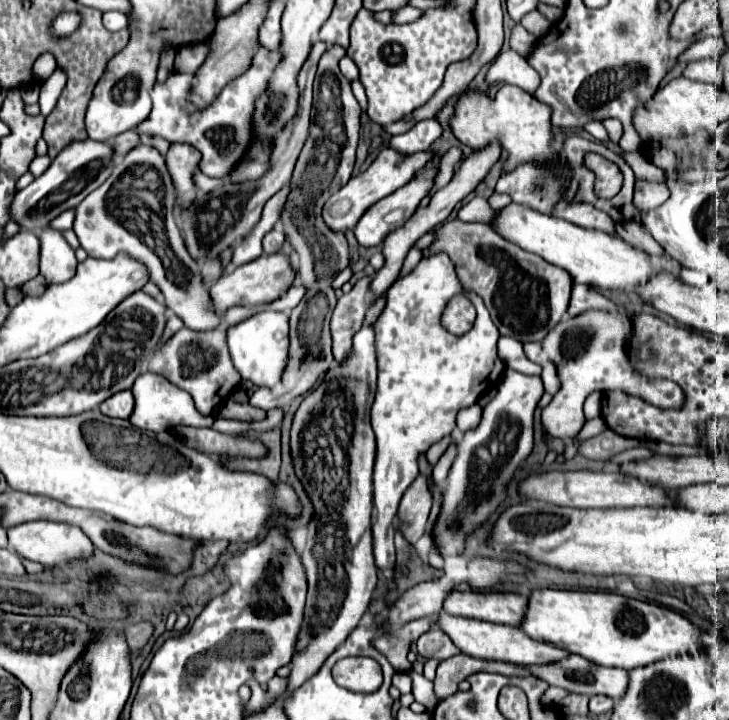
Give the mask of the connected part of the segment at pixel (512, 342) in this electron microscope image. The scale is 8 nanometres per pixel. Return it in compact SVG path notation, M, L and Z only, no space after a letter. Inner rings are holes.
M500 337L498 339L498 357L506 363L506 367L512 367L514 371L526 373L526 375L538 375L540 365L532 363L526 359L522 351L522 343L510 337Z

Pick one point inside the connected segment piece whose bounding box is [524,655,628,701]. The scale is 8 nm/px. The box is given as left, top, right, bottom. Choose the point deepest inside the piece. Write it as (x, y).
(578, 675)

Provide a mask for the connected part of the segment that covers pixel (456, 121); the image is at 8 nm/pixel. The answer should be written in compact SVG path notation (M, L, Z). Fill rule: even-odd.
M502 85L494 99L484 91L466 89L454 103L454 113L448 123L454 137L474 151L484 148L492 139L500 139L502 147L510 153L504 171L510 171L526 161L550 165L556 159L556 149L552 147L550 115L552 111L548 105L540 103L520 87Z

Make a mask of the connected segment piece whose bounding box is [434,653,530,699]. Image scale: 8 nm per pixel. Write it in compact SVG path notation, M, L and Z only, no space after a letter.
M464 653L448 657L440 661L436 669L436 681L434 689L438 699L450 697L452 693L458 691L458 685L472 673L476 671L490 671L490 673L502 673L502 675L530 675L518 665L504 663L504 661L480 661L474 657L468 657Z

